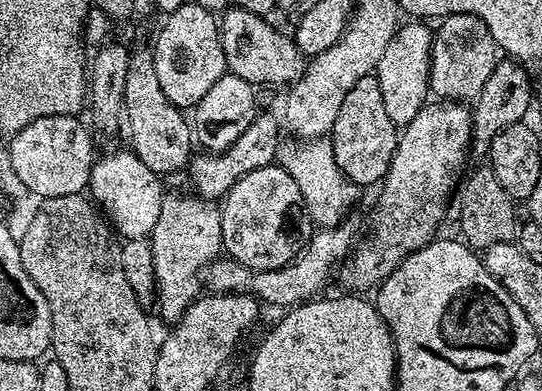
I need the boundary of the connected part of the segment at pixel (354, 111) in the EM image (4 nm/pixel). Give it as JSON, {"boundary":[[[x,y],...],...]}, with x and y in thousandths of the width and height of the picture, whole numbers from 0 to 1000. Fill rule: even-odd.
{"boundary":[[[692,192],[661,199],[649,228],[638,240],[631,271],[624,279],[624,302],[609,340],[616,414],[659,476],[672,471],[699,473],[720,435],[727,384],[734,355],[734,322],[720,312],[712,292],[712,269],[705,261],[705,230],[697,225]]]}

